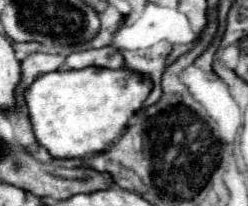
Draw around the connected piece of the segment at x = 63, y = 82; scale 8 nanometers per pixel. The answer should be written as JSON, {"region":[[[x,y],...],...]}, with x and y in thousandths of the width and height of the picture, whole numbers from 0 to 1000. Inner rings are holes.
{"region":[[[270,340],[270,350],[190,350],[165,359],[125,427],[109,427],[101,476],[117,515],[117,563],[133,592],[141,660],[165,709],[198,728],[214,767],[351,767],[407,748],[440,699],[488,670],[512,631],[512,592],[528,563],[577,515],[617,417],[601,417],[601,379],[569,379],[569,359],[536,359],[536,340]]]}

